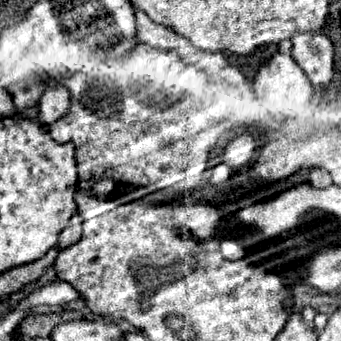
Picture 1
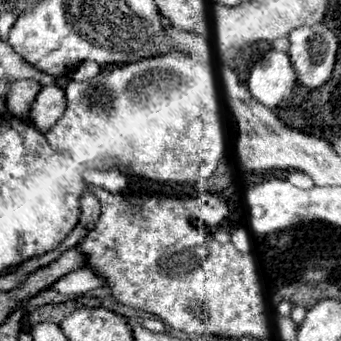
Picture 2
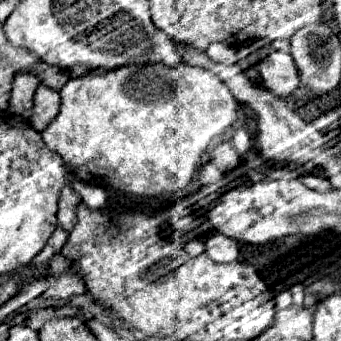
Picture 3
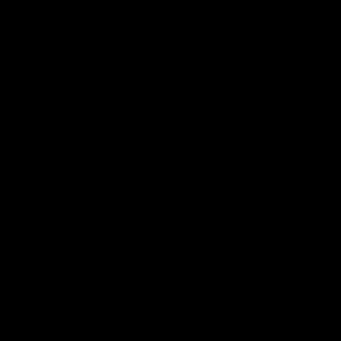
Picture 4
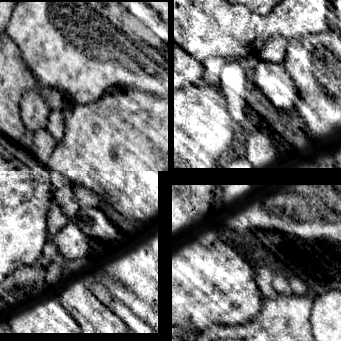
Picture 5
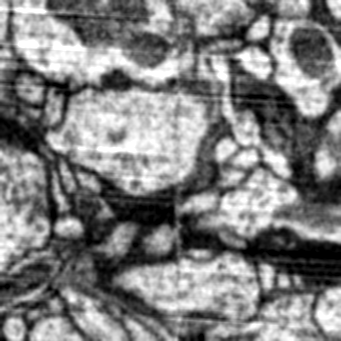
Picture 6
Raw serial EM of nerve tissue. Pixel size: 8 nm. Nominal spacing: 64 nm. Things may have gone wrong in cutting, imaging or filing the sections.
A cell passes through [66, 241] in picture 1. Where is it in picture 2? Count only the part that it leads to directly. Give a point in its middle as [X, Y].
[90, 207]

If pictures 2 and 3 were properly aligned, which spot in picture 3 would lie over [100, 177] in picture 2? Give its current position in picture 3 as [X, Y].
[81, 188]

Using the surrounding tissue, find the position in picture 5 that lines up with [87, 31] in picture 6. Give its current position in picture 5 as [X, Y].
[89, 42]

